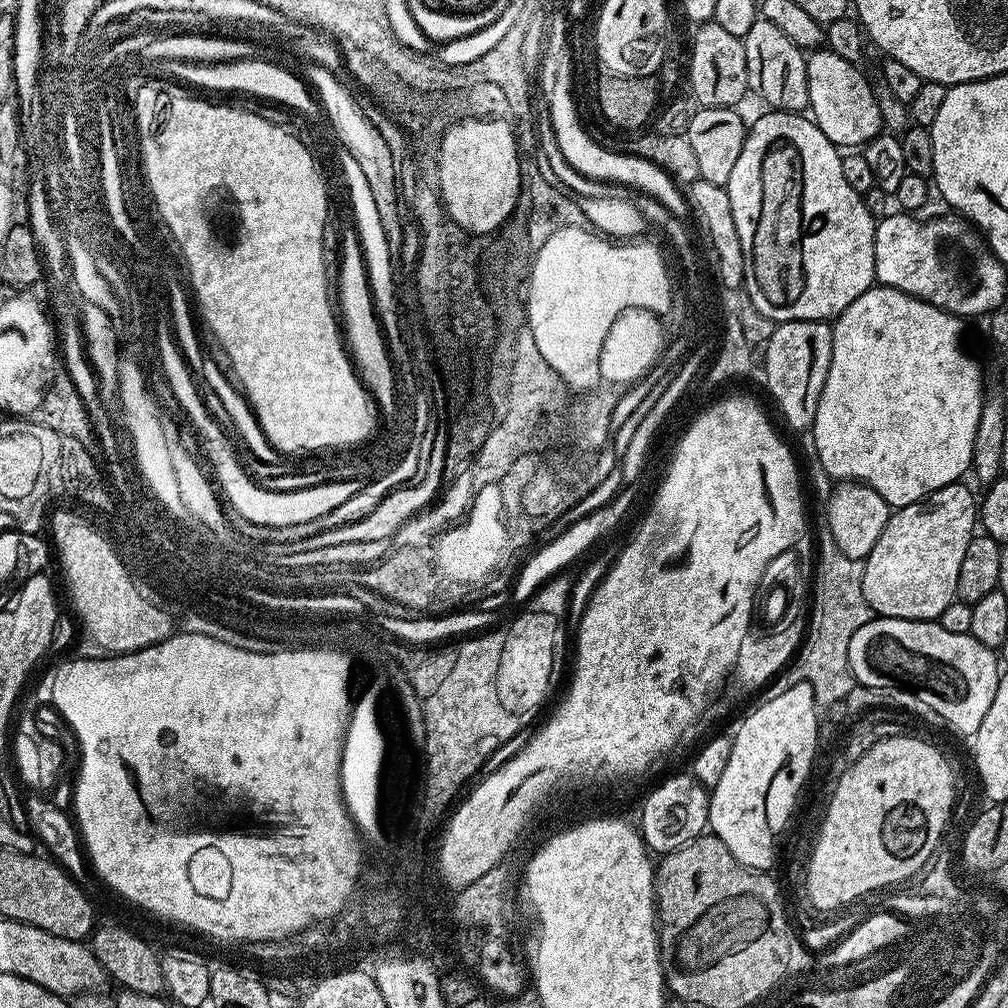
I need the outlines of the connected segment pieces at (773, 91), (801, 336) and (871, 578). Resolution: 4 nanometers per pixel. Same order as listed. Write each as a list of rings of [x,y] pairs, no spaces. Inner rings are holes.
[[[763,18],[753,20],[750,30],[742,37],[746,50],[746,70],[748,71],[749,89],[760,91],[762,99],[769,109],[777,112],[803,113],[808,108],[808,62],[805,53],[774,22]]]
[[[786,320],[773,328],[776,329],[764,352],[764,376],[768,379],[768,392],[776,399],[790,427],[811,429],[832,357],[832,324],[823,320]]]
[[[964,482],[947,484],[916,504],[895,509],[889,515],[878,542],[874,542],[870,554],[862,561],[862,594],[873,613],[877,617],[889,616],[899,620],[939,621],[942,610],[956,600],[958,566],[962,566],[962,554],[966,554],[966,546],[972,541],[977,524],[978,500],[972,497]]]

